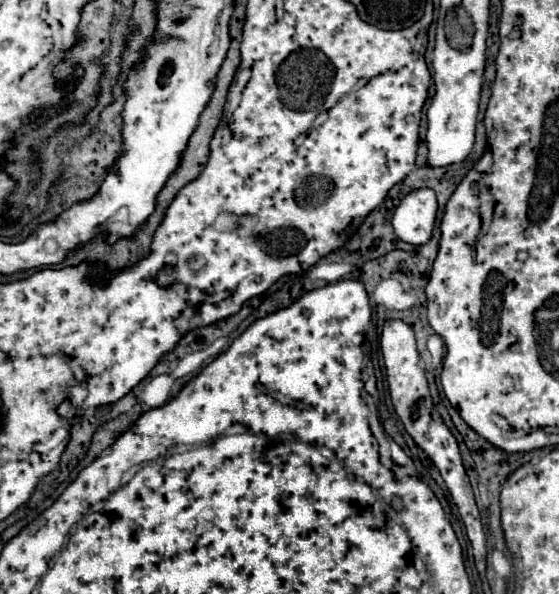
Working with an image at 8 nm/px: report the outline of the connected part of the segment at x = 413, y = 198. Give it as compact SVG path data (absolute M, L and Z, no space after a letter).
M418 189L414 193L408 193L404 199L400 201L392 217L394 231L406 243L424 245L430 239L436 221L434 213L426 213L426 205L438 205L436 193L430 189Z

